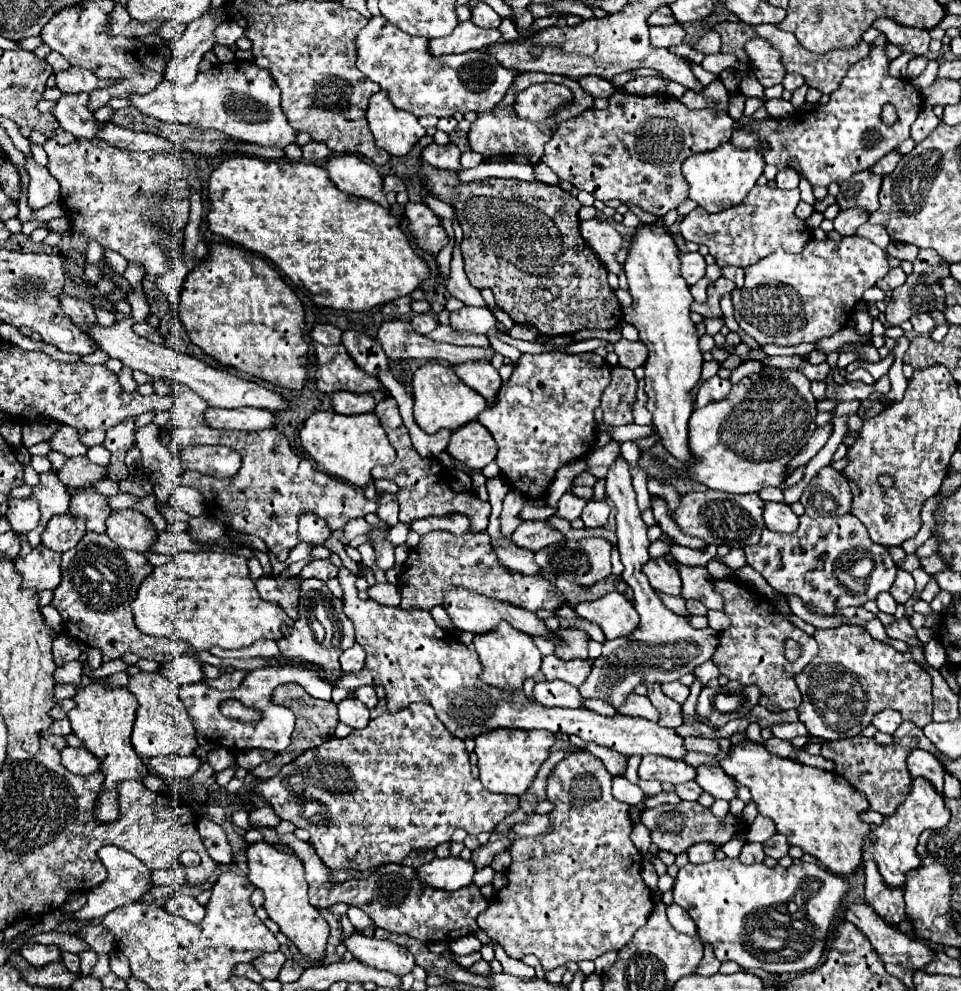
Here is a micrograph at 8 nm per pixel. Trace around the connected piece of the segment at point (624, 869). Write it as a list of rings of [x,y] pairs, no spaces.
[[[576,752],[562,760],[548,778],[548,800],[556,804],[550,812],[556,824],[552,836],[536,836],[526,842],[514,840],[510,846],[512,864],[506,872],[508,884],[496,892],[488,908],[478,916],[478,926],[496,940],[510,958],[534,954],[544,970],[566,966],[568,962],[594,960],[608,950],[620,950],[634,932],[646,924],[654,902],[640,872],[644,856],[630,842],[630,806],[612,796],[612,776],[590,752]]]

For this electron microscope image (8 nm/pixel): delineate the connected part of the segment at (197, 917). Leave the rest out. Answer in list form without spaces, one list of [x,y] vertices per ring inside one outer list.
[[[184,894],[168,900],[166,910],[172,912],[172,914],[178,914],[178,916],[182,916],[182,918],[186,918],[188,922],[200,922],[200,920],[204,918],[204,914],[206,914],[204,906],[198,904],[196,898],[184,896]]]

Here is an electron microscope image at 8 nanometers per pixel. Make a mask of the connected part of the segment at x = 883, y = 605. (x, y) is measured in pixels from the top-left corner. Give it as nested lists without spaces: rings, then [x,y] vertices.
[[[882,592],[878,598],[876,598],[876,604],[878,604],[878,608],[882,610],[882,612],[886,612],[886,614],[894,614],[896,612],[896,600],[890,596],[890,592]]]

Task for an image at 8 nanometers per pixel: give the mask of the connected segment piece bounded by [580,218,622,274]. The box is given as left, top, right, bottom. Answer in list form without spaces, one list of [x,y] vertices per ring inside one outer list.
[[[604,218],[586,220],[586,222],[580,224],[580,230],[582,230],[582,236],[588,242],[588,246],[596,252],[598,260],[606,266],[606,270],[620,274],[622,266],[616,262],[614,252],[620,250],[622,238],[610,222],[602,222],[602,220]]]

